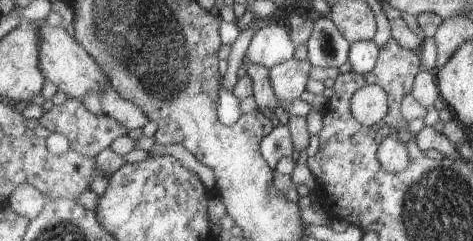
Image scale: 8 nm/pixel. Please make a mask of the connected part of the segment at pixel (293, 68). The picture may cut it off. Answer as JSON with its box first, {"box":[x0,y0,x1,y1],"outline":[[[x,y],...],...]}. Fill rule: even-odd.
{"box":[270,56,313,102],"outline":[[[295,56],[270,68],[271,81],[277,97],[287,102],[306,97],[306,85],[310,80],[309,71],[313,66],[308,59],[300,60]]]}

